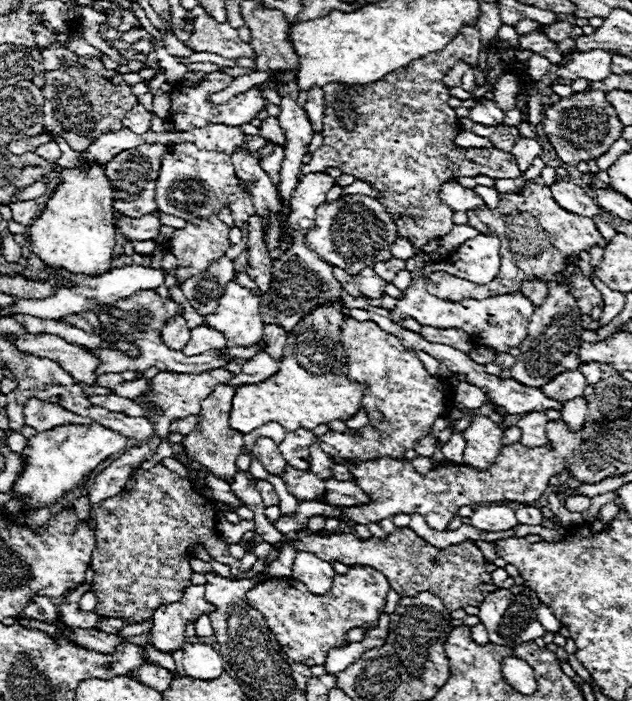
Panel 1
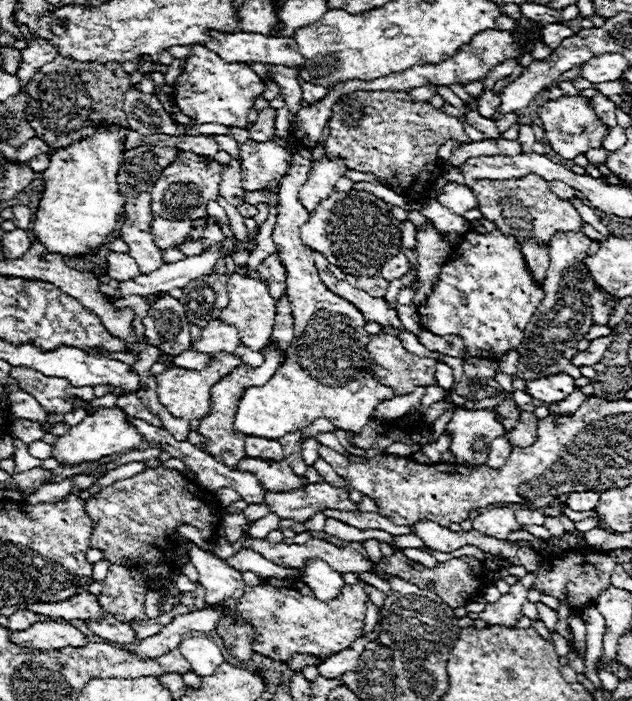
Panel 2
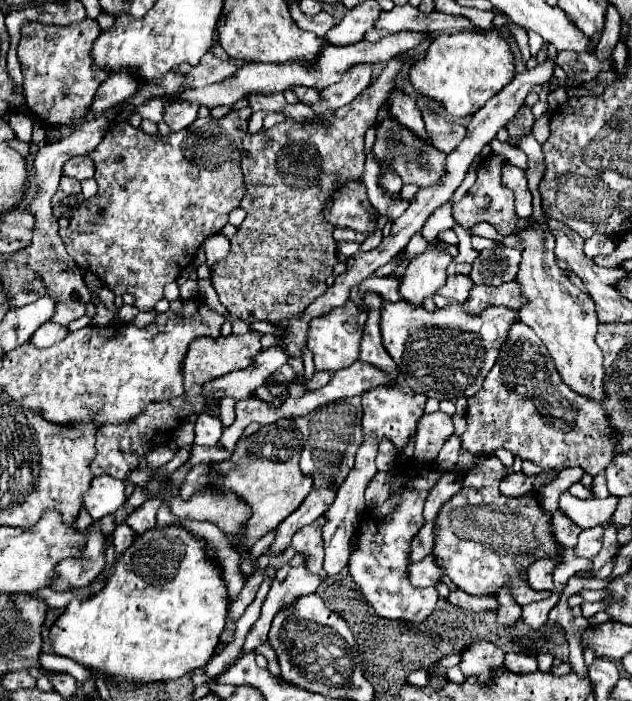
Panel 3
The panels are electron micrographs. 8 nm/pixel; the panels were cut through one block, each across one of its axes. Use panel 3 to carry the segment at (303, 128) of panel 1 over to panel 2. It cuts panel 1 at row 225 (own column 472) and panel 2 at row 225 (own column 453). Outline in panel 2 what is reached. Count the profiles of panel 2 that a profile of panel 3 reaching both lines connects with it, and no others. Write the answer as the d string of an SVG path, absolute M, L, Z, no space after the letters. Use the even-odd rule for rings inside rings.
M298 150L294 154L292 166L288 170L288 176L280 182L278 186L278 196L280 196L280 206L278 206L278 220L276 220L276 228L274 228L274 244L278 246L278 256L282 258L284 266L288 266L288 300L292 304L292 314L294 314L294 324L296 324L296 336L292 340L292 344L286 350L286 358L282 362L282 366L276 370L276 374L264 384L264 386L252 386L244 392L238 410L236 410L236 420L234 420L234 428L242 434L248 436L260 436L260 438L268 438L268 440L278 440L284 434L296 432L300 428L310 426L316 418L328 418L336 428L346 430L346 432L354 432L360 434L362 428L374 418L374 410L380 402L394 398L394 392L390 388L386 388L384 384L380 384L374 376L372 376L372 358L366 350L366 344L370 342L370 334L364 330L366 318L362 316L362 312L350 304L348 300L342 300L340 296L332 294L322 280L318 278L318 270L314 266L314 250L304 246L304 242L300 240L300 226L308 222L310 214L308 210L300 204L298 200L298 192L300 188L306 184L308 174L310 174L310 152Z

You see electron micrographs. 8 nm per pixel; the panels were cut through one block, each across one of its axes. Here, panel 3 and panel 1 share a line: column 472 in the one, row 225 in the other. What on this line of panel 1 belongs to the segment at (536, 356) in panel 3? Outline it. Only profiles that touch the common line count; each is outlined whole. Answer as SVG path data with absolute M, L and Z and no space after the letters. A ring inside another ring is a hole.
M464 26L460 34L448 44L448 48L440 52L432 52L432 56L424 56L424 60L414 60L408 64L408 68L400 68L400 72L392 72L384 76L384 80L378 80L376 84L364 84L364 86L348 86L348 84L326 84L324 100L324 142L314 152L312 162L304 164L300 168L300 180L310 172L320 172L324 168L338 168L344 174L352 174L362 182L368 182L372 188L376 188L382 196L378 198L386 212L392 216L392 222L396 224L398 236L404 236L412 242L416 250L422 250L428 240L442 238L448 234L454 226L452 216L454 212L444 206L438 198L440 186L454 176L488 176L488 178L518 178L520 170L510 152L492 148L492 150L480 150L480 148L458 148L454 144L454 138L460 132L460 122L454 112L454 108L436 108L448 104L448 88L442 82L442 78L448 74L448 68L460 58L464 58L468 64L478 64L478 52L480 52L480 30L478 26Z

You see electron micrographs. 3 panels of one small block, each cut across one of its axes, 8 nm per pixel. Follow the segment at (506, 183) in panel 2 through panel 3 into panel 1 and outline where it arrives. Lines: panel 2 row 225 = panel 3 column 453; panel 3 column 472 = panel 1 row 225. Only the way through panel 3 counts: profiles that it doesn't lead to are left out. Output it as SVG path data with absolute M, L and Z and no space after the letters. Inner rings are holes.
M540 176L530 180L518 194L500 194L500 202L494 210L484 206L468 212L468 226L476 228L480 234L486 234L486 236L500 236L500 258L502 258L500 272L486 286L454 277L446 272L432 272L426 278L428 292L448 302L460 302L466 298L484 300L490 296L512 294L520 290L522 282L532 276L544 282L556 280L560 284L564 282L562 272L566 270L564 266L568 258L578 258L582 250L590 250L596 244L606 248L606 240L596 230L594 222L590 218L576 216L572 212L562 210L552 200L550 186ZM554 250L556 250L556 260L552 260Z

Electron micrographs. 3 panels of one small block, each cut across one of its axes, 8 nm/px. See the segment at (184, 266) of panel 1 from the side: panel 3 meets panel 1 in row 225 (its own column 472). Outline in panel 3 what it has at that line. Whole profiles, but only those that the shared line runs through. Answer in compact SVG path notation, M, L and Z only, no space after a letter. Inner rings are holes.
M496 154L484 158L478 166L476 184L466 192L466 196L458 204L454 204L452 216L464 228L472 228L478 222L490 222L502 236L508 236L514 232L514 224L518 222L518 214L514 208L514 194L506 186L502 186L502 182L500 182L500 164L502 162L504 162L504 158L496 156Z

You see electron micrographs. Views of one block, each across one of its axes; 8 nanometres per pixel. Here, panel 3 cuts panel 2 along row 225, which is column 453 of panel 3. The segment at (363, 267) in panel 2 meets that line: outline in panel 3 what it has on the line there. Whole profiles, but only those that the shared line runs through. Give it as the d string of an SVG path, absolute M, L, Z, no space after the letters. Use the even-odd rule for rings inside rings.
M400 300L396 304L384 304L380 310L384 348L398 364L402 378L414 392L422 392L436 400L474 396L494 366L498 348L506 340L510 324L516 320L516 310L502 306L492 306L476 316L470 316L458 304L448 304L446 308L428 312Z

